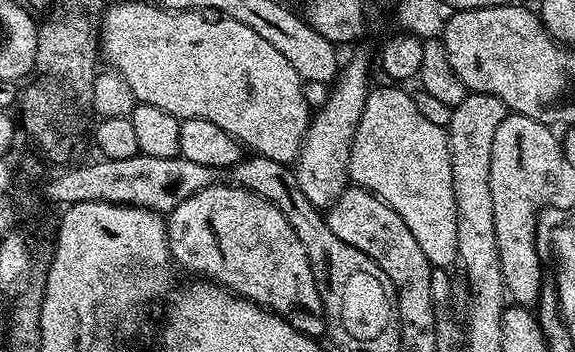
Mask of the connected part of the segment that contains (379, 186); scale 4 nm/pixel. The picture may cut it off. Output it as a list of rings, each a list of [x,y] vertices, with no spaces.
[[[371,88],[364,103],[364,111],[350,148],[350,181],[388,203],[388,207],[392,207],[392,211],[396,211],[396,215],[408,223],[408,231],[412,231],[414,238],[420,237],[422,241],[426,221],[430,221],[430,229],[434,225],[432,221],[440,221],[440,227],[444,223],[450,237],[456,237],[456,191],[452,185],[452,159],[446,129],[438,126],[432,118],[425,117],[421,107],[402,90],[405,88],[390,88],[394,89]]]

